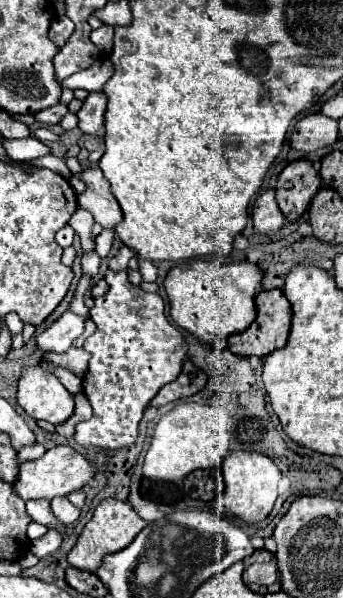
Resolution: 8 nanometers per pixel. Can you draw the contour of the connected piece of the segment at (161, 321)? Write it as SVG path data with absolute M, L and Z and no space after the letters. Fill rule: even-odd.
M107 271L105 281L111 285L103 297L95 297L91 319L97 331L85 339L83 349L91 355L83 377L83 393L87 395L93 417L77 423L75 443L83 449L121 449L135 443L139 421L159 389L177 379L187 357L187 341L183 333L165 317L159 293L147 293L129 283L127 273Z

